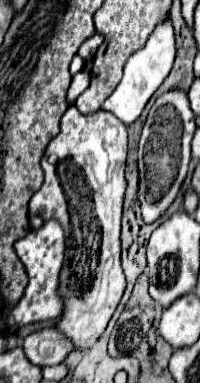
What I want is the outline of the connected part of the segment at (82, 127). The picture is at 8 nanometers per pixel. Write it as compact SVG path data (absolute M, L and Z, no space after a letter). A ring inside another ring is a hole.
M85 70L73 76L67 93L71 106L61 117L62 129L44 153L46 159L42 159L42 169L52 173L62 169L64 161L64 177L44 177L44 185L30 199L30 215L40 215L44 221L56 219L66 233L66 257L58 285L64 311L54 327L72 341L76 351L88 351L96 345L126 289L120 265L122 203L126 195L126 125L110 111L89 115L78 112L73 104L89 84L90 75ZM68 201L92 201L92 207L90 211L78 209L72 219Z

